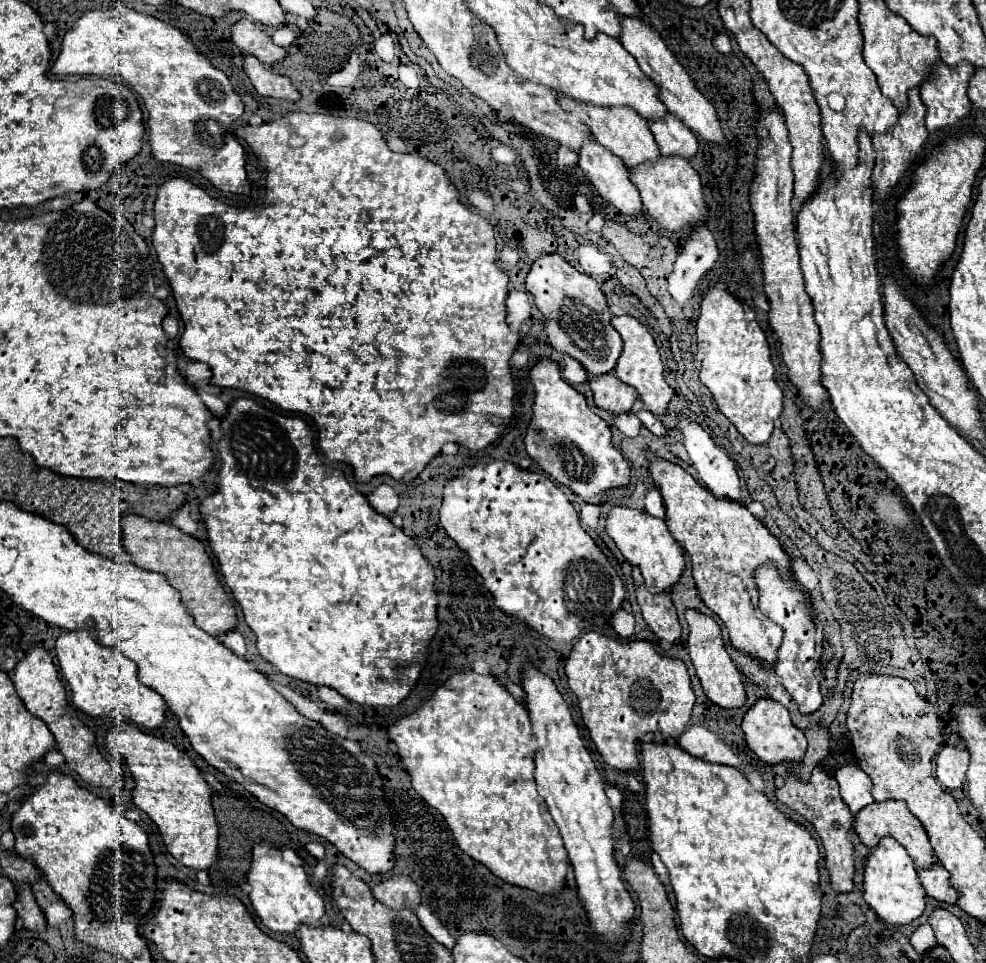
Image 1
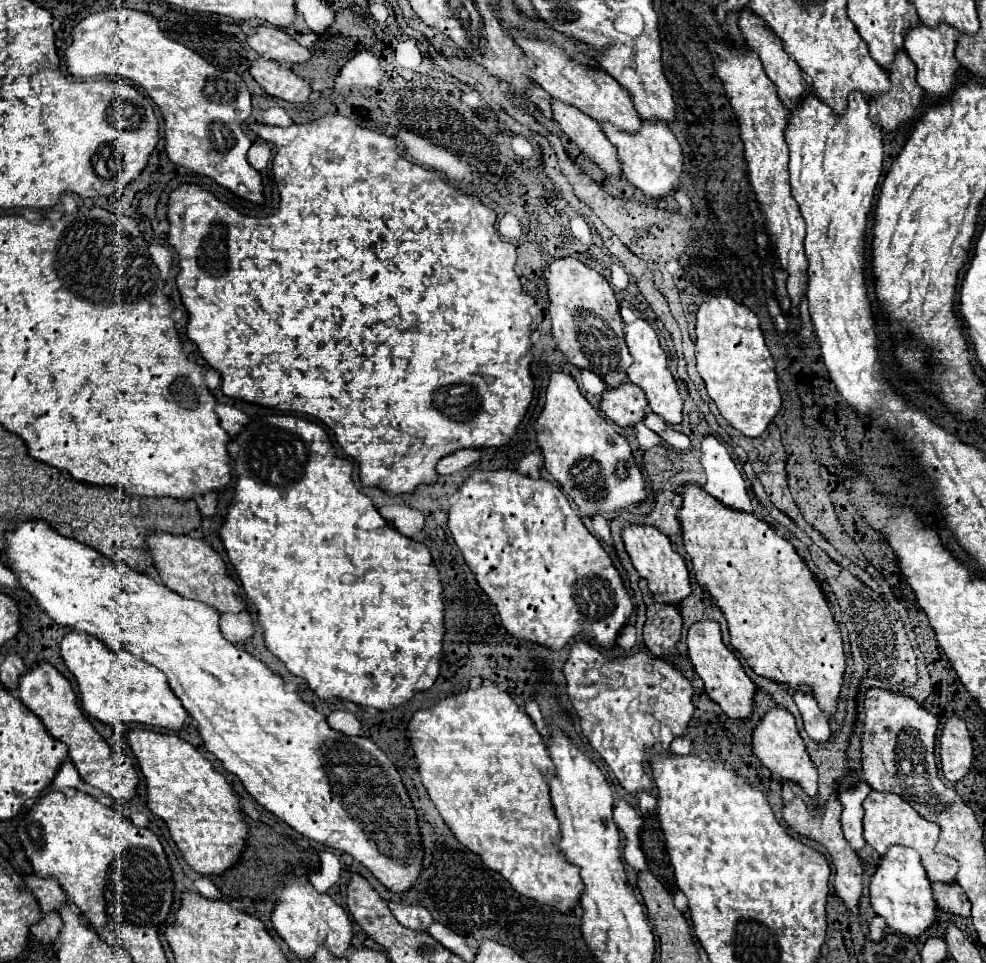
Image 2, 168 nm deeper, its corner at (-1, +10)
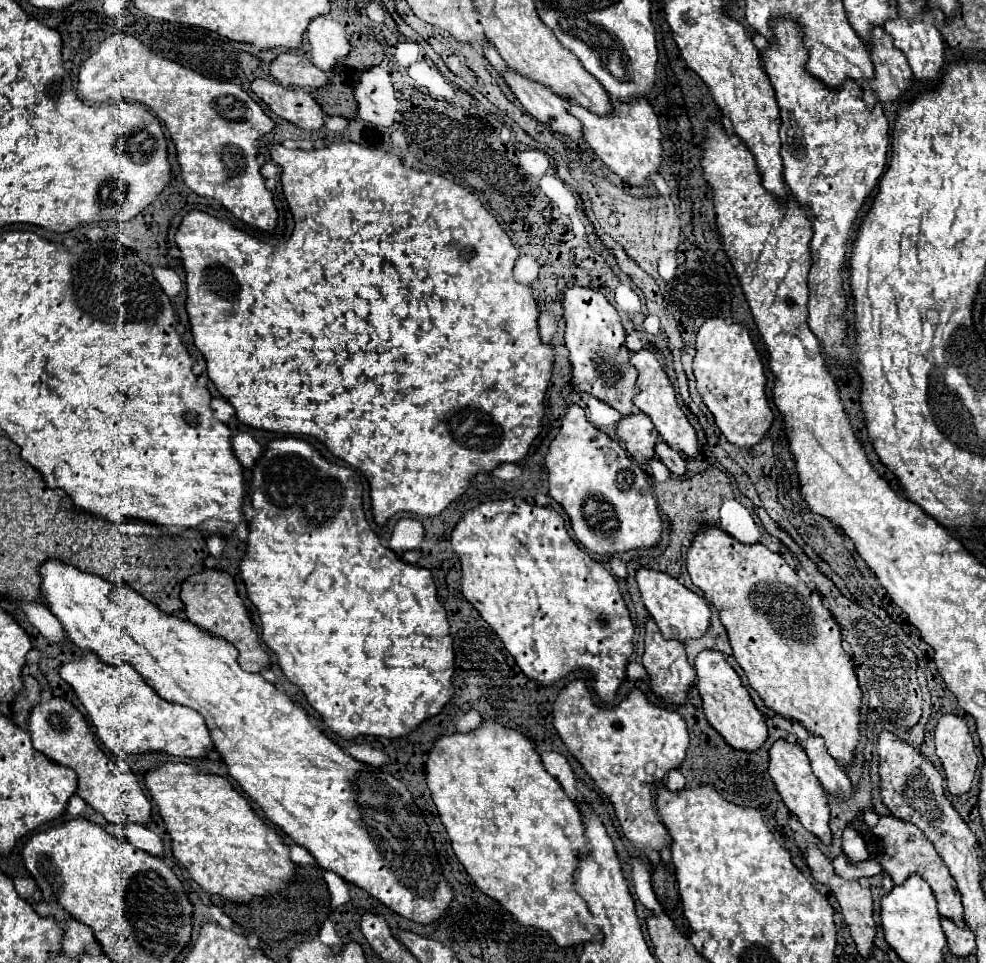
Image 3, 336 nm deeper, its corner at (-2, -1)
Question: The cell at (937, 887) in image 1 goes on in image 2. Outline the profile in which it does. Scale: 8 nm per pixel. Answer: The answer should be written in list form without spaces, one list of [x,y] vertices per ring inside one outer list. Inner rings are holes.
[[[932,881],[932,891],[934,891],[934,899],[940,909],[950,911],[960,917],[970,915],[970,901],[966,899],[964,889],[956,881],[952,881],[952,883]]]

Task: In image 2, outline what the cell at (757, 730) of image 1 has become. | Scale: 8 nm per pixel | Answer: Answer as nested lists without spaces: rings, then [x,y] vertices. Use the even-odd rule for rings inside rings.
[[[774,705],[768,709],[768,713],[760,719],[760,723],[754,727],[752,731],[752,749],[754,749],[754,755],[772,771],[772,773],[778,773],[782,779],[790,779],[790,781],[796,781],[804,787],[804,791],[816,799],[816,789],[818,789],[818,771],[816,767],[812,765],[808,753],[806,753],[806,747],[804,747],[804,741],[798,733],[798,727],[796,727],[796,719],[794,715],[784,709],[782,705]]]

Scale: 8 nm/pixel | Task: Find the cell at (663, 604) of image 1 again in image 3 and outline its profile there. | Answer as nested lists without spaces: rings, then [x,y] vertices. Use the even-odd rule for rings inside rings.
[[[647,618],[647,634],[645,634],[645,654],[643,654],[643,666],[649,674],[649,688],[651,692],[663,700],[663,704],[687,704],[687,692],[691,682],[695,680],[695,670],[687,662],[683,644],[677,644],[675,640],[665,640],[661,632],[657,632],[657,624]]]

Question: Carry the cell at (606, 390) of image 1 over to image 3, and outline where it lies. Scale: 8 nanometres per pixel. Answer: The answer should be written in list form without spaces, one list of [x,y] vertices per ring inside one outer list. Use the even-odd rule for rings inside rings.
[[[633,412],[633,416],[621,418],[617,424],[617,436],[625,442],[627,452],[637,460],[639,464],[647,464],[655,458],[655,444],[659,440],[659,434],[653,428],[653,422],[643,412]]]

